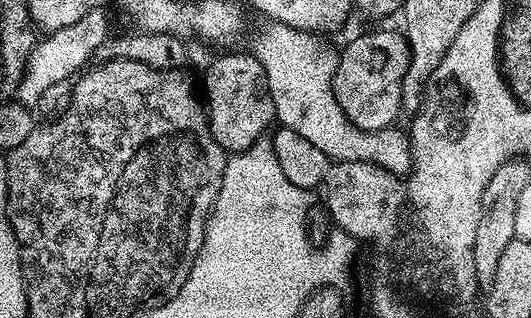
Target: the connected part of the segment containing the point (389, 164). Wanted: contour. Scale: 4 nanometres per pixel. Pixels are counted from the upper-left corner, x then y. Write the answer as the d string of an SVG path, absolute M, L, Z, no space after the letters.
M267 23L264 35L257 38L253 55L261 62L280 126L290 128L324 152L332 162L358 161L376 164L399 178L413 171L407 133L390 125L376 131L362 131L348 122L334 92L334 76L339 53L322 42L315 33L300 31L287 24Z

